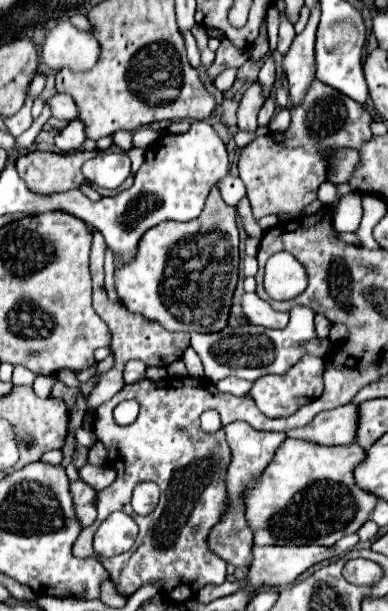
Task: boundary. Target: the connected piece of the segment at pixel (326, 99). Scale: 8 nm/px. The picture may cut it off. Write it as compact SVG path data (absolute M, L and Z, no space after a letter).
M318 80L312 82L304 100L298 106L292 106L290 112L292 122L284 132L268 134L268 140L258 136L242 148L240 154L238 170L256 220L278 212L292 214L294 218L302 216L304 206L316 200L318 186L328 178L328 150L360 150L360 146L372 138L372 114L362 104Z

